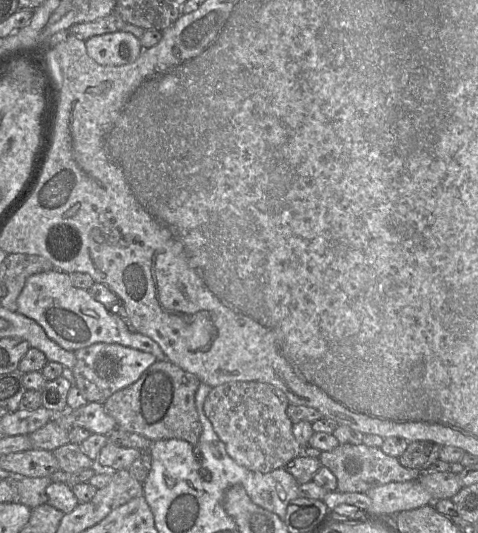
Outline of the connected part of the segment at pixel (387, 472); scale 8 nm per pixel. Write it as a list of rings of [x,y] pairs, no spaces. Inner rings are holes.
[[[339,444],[335,449],[323,451],[319,460],[337,478],[339,492],[366,493],[368,490],[390,482],[418,480],[421,472],[402,466],[398,458],[385,454],[381,448],[362,444]]]

